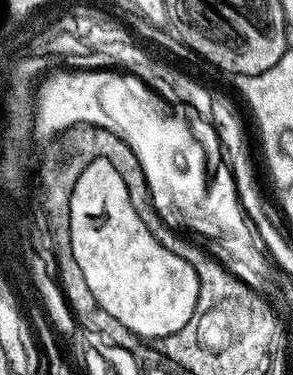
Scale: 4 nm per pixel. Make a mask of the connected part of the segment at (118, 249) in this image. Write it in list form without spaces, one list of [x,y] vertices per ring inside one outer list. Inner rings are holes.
[[[90,160],[84,166],[80,178],[76,178],[76,186],[72,190],[70,199],[70,237],[72,238],[72,258],[76,258],[77,265],[80,266],[81,273],[84,274],[85,281],[92,290],[93,297],[104,310],[112,314],[113,318],[116,318],[121,326],[126,326],[132,334],[141,337],[146,342],[161,342],[168,334],[176,334],[176,330],[180,330],[180,326],[184,326],[184,322],[188,322],[188,318],[192,318],[192,314],[196,310],[198,294],[196,270],[188,262],[177,257],[176,254],[172,254],[171,250],[166,250],[164,246],[160,246],[160,242],[156,242],[155,238],[152,238],[151,232],[140,222],[139,215],[136,214],[136,209],[132,206],[131,199],[128,198],[127,187],[124,186],[119,171],[112,166],[112,163],[106,160]]]

